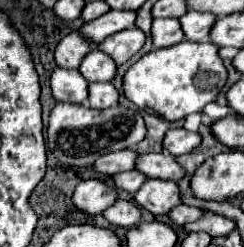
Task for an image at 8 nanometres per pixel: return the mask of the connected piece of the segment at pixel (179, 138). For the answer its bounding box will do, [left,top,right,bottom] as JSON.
[163,129,201,157]

